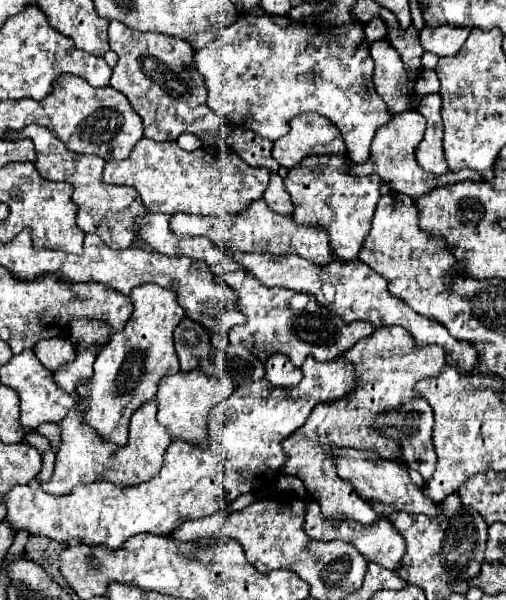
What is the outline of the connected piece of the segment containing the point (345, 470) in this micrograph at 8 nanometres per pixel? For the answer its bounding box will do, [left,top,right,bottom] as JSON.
[335,450,441,516]

